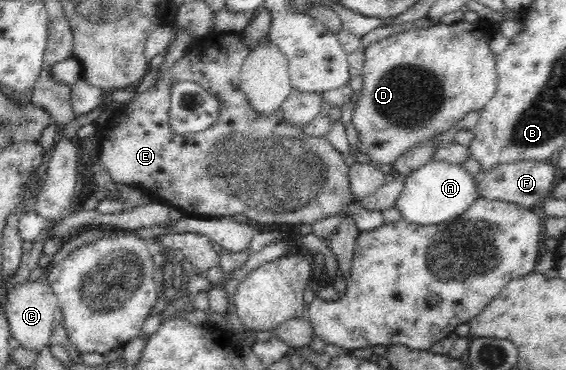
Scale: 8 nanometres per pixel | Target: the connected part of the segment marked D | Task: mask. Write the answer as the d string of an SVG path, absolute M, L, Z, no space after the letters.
M463 19L451 25L411 28L363 49L363 89L352 116L359 132L358 151L365 153L374 165L392 164L410 147L448 131L470 111L480 110L498 86L496 56L489 50L491 35L482 21L467 23Z

